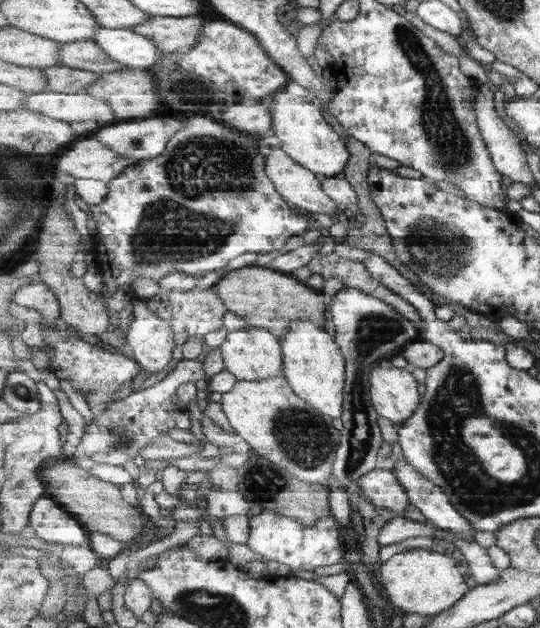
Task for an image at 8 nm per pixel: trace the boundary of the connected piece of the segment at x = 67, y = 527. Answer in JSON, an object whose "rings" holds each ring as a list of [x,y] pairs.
{"rings":[[[43,496],[33,507],[30,527],[48,546],[81,546],[89,543],[89,532],[64,506],[51,496]]]}

